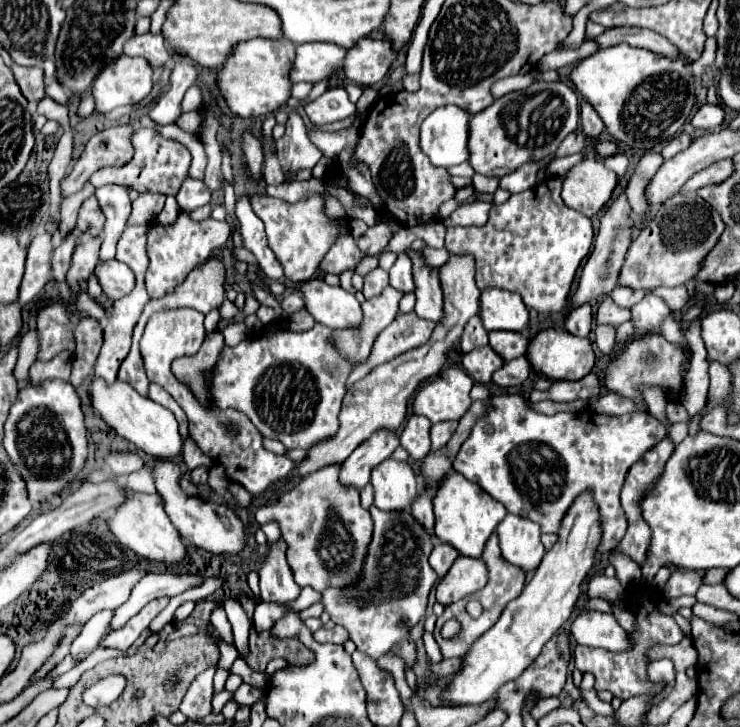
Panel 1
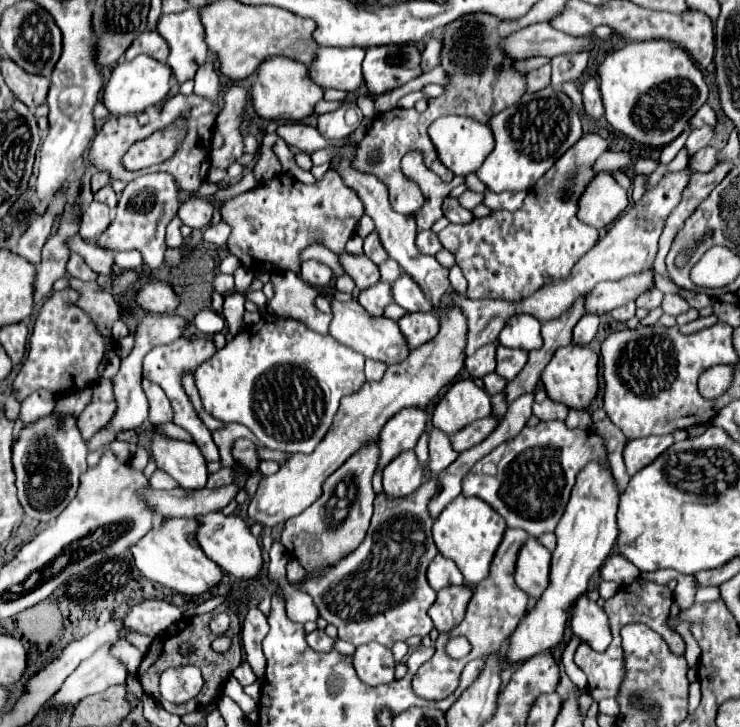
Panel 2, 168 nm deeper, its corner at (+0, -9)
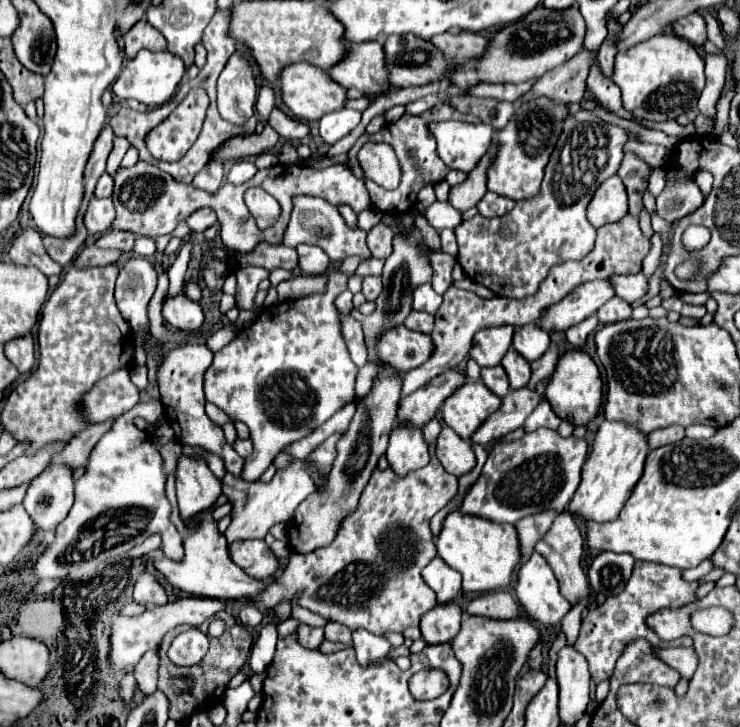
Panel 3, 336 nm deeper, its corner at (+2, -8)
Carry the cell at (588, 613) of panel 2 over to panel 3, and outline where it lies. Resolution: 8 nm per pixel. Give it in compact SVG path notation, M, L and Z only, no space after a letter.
M560 513L554 521L554 525L548 529L546 535L542 535L538 539L538 543L534 545L534 551L540 553L546 563L552 567L558 583L560 583L560 591L562 595L574 605L578 599L586 597L590 593L590 587L588 587L588 576L583 570L580 564L580 557L582 557L582 545L584 545L584 537L578 529L578 525L574 523L572 515L570 513Z

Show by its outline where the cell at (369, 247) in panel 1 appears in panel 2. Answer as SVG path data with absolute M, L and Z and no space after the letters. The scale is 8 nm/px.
M372 232L370 236L364 238L364 254L366 254L374 264L382 264L382 262L388 258L386 250L382 250L382 244L380 244L376 232Z

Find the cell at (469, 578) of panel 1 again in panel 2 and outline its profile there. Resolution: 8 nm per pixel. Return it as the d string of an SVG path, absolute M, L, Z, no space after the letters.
M466 584L448 586L438 592L436 602L428 610L428 616L432 618L438 632L448 632L462 622L470 598L472 598L472 590Z

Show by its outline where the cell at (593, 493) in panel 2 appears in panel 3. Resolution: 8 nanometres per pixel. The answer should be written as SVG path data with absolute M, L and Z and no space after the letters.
M604 419L596 431L590 455L582 467L582 481L568 505L570 513L578 513L582 519L594 519L598 523L614 521L632 493L642 467L648 455L648 435L642 433L636 425L626 425L626 421L608 421Z

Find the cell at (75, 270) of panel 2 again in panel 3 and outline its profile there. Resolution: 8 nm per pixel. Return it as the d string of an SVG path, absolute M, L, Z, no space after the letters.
M90 247L80 251L78 259L74 261L76 267L94 267L94 265L106 265L106 261L118 261L122 257L122 251L118 249L100 249L100 247Z

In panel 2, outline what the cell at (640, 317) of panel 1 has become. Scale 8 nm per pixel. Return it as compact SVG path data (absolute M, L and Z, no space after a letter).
M654 288L650 290L648 294L642 294L638 300L636 300L636 306L638 308L644 308L644 310L654 310L660 306L660 292Z

